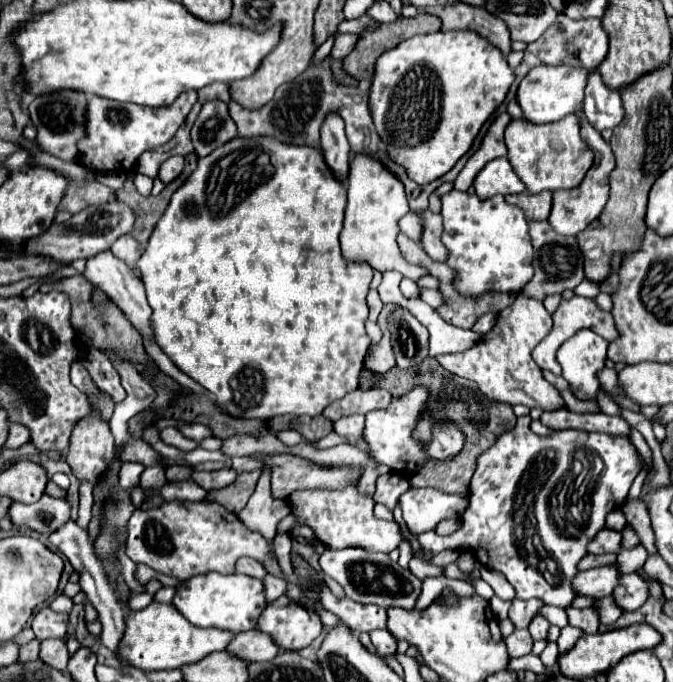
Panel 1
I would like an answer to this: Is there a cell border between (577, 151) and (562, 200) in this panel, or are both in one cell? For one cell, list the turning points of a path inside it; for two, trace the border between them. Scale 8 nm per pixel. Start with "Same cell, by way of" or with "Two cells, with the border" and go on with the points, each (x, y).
Two cells, with the border (552, 192), (578, 187), (593, 164), (594, 153), (591, 146), (588, 146), (582, 138), (582, 125), (578, 114)

